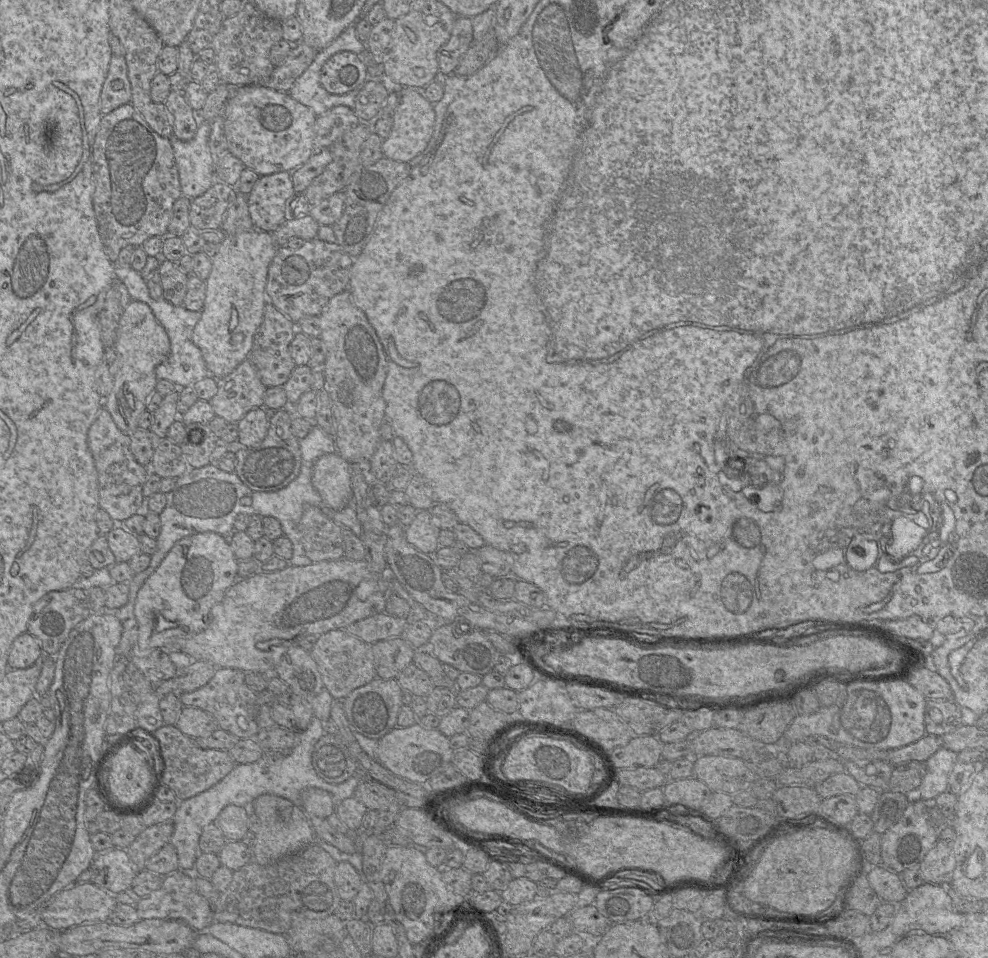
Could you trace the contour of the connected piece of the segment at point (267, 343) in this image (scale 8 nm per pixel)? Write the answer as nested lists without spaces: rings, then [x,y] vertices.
[[[268,301],[264,310],[263,321],[255,333],[252,349],[248,357],[267,389],[284,386],[297,367],[289,351],[290,343],[296,332],[296,324]]]

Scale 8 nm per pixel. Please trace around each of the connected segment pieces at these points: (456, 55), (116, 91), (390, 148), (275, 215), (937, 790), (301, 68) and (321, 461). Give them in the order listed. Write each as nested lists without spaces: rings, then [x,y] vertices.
[[[457,16],[449,40],[438,50],[439,75],[442,79],[458,66],[473,41],[472,18]]]
[[[109,34],[111,60],[100,95],[100,110],[106,115],[116,108],[131,102],[131,83],[127,75],[125,51],[119,38]]]
[[[401,88],[400,101],[393,114],[391,133],[382,143],[384,157],[400,162],[409,162],[414,157],[426,151],[432,144],[434,123],[434,104],[425,98],[422,89]]]
[[[290,172],[260,176],[247,195],[256,229],[272,232],[286,220],[286,207],[295,195]]]
[[[941,747],[925,761],[926,774],[919,787],[912,791],[915,797],[933,801],[939,794],[948,790],[948,778],[957,762],[957,753]]]
[[[302,41],[293,44],[285,60],[274,67],[270,79],[262,86],[276,91],[288,92],[294,82],[311,65],[317,53],[317,50]]]
[[[338,452],[319,457],[313,466],[312,484],[326,506],[342,510],[353,496],[350,463]]]

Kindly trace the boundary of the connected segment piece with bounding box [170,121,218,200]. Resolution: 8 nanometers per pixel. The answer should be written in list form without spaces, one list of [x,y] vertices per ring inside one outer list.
[[[200,121],[191,140],[182,141],[175,136],[170,137],[182,195],[191,200],[201,196],[218,182],[209,149],[210,133],[211,122]]]

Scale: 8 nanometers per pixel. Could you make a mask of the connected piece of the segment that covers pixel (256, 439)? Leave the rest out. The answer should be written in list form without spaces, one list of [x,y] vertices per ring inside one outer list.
[[[264,407],[254,408],[249,411],[240,421],[237,422],[238,425],[238,443],[241,447],[252,448],[260,445],[262,441],[265,439],[268,429],[270,426],[270,412],[275,411],[268,411]]]

